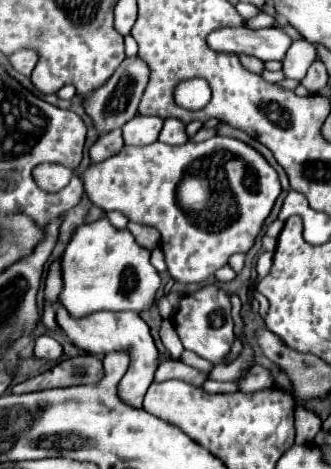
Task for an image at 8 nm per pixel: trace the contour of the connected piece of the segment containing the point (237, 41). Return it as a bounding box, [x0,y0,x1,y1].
[208,27,290,61]

